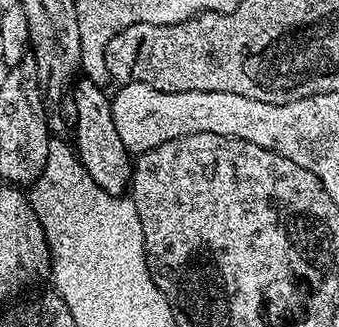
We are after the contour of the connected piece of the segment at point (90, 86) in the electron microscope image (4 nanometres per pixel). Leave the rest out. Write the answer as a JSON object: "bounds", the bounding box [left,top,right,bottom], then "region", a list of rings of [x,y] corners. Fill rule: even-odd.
{"bounds":[73,79,133,197],"region":[[[86,79],[74,82],[75,89],[75,141],[73,148],[79,154],[79,162],[93,175],[93,183],[101,187],[101,191],[109,191],[114,197],[124,196],[131,183],[133,168],[132,154],[128,153],[125,143],[121,143],[121,135],[117,133],[117,123],[113,123],[111,97],[103,94],[100,86]]]}

